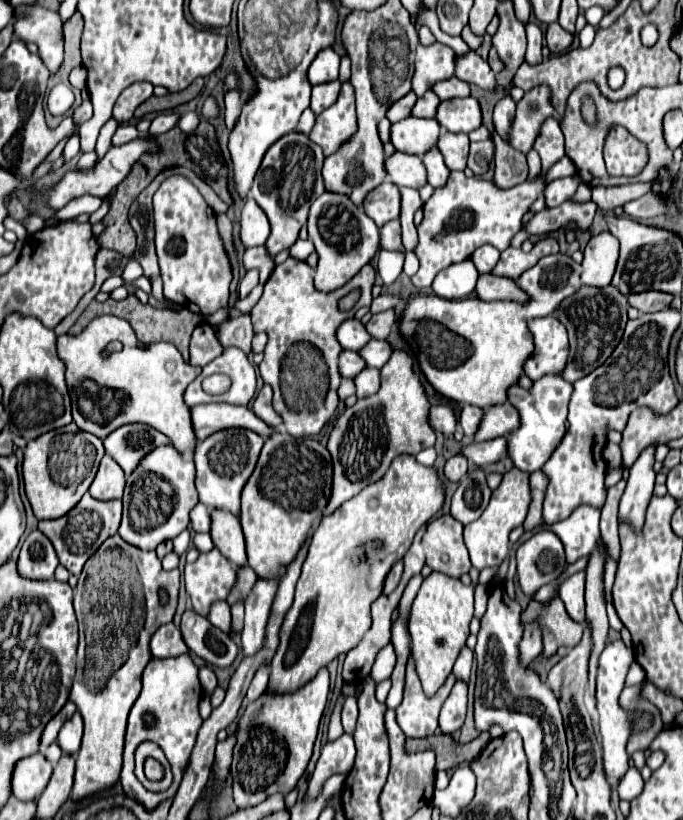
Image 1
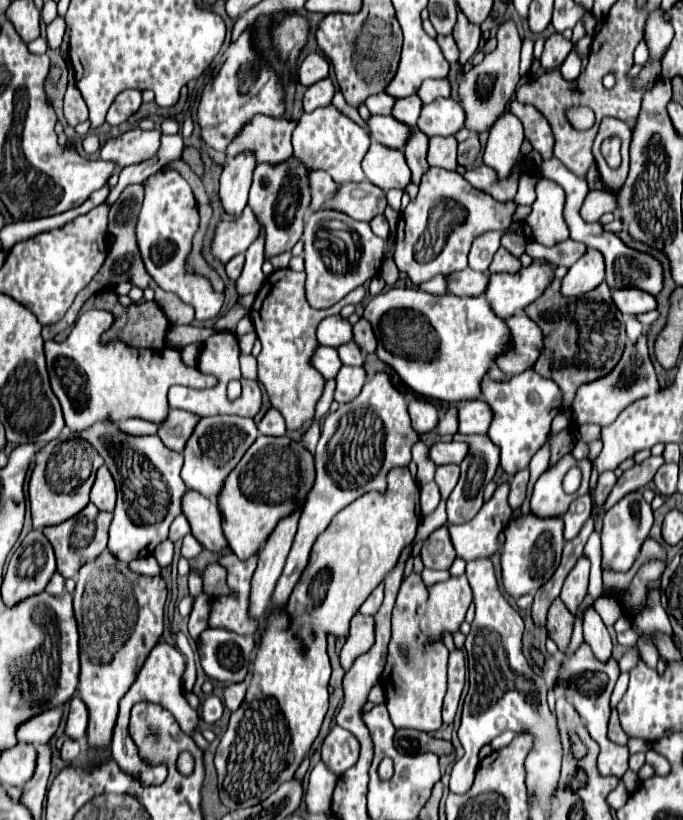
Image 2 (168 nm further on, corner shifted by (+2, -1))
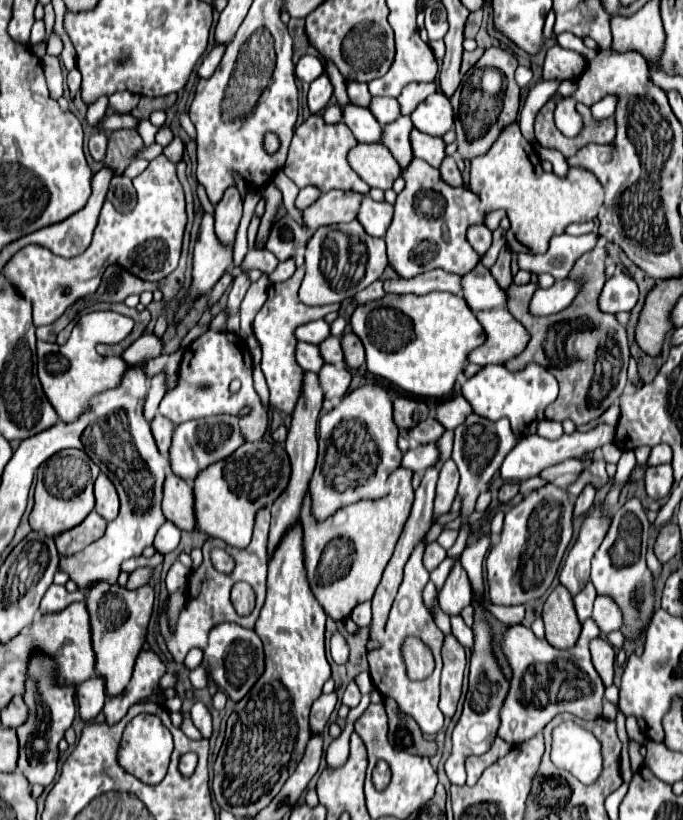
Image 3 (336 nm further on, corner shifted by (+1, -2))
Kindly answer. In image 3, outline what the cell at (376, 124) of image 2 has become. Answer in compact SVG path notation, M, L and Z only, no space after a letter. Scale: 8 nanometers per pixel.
M354 104L344 108L342 122L354 132L358 142L382 142L384 128L378 124L372 112L368 108L358 108Z

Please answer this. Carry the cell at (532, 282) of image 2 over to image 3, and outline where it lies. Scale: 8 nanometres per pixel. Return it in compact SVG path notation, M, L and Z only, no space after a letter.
M478 264L474 268L474 272L464 276L462 286L464 286L462 296L466 298L468 306L474 312L500 308L500 306L506 306L506 302L508 302L508 292L504 288L500 288L500 284L494 280L490 270L482 264Z

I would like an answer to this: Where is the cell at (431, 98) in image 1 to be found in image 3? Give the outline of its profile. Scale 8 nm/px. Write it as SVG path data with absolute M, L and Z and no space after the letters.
M374 98L370 104L370 112L374 112L374 118L378 118L378 122L382 126L392 124L394 120L398 120L400 114L400 104L394 98Z

